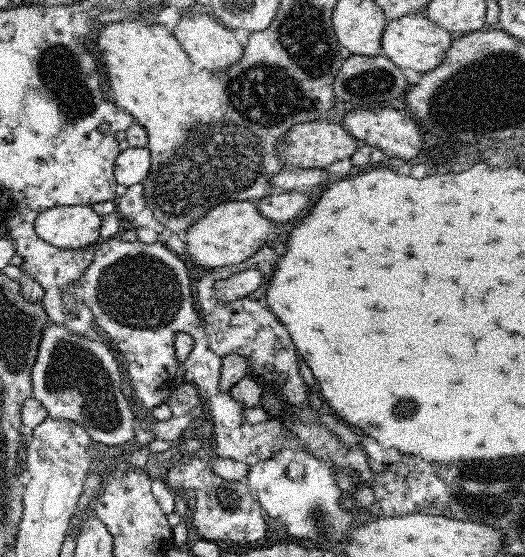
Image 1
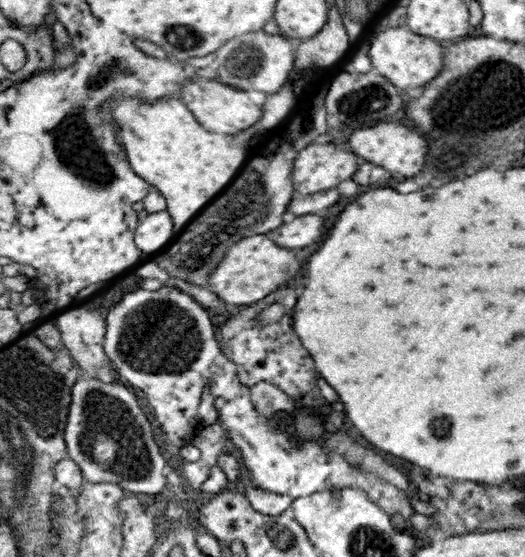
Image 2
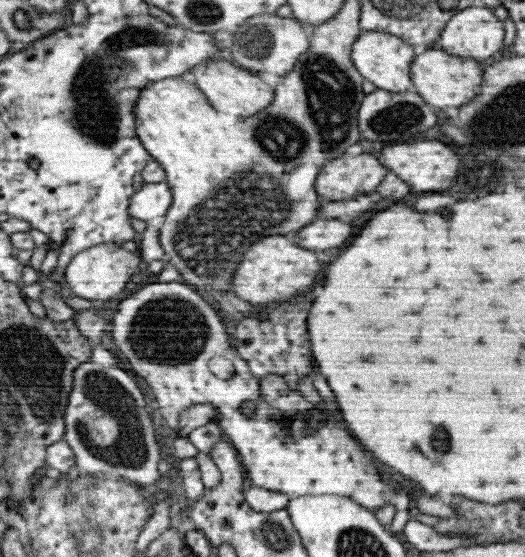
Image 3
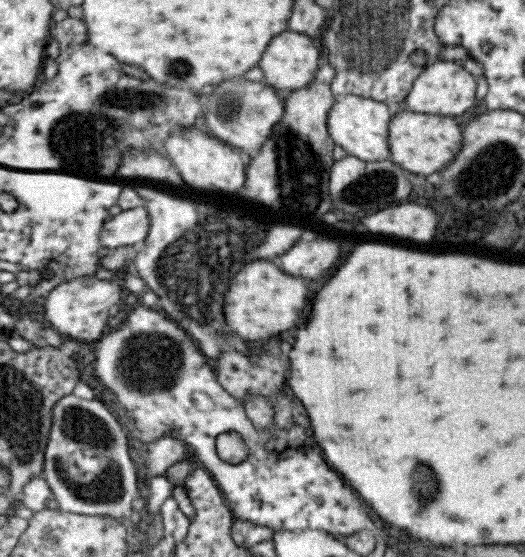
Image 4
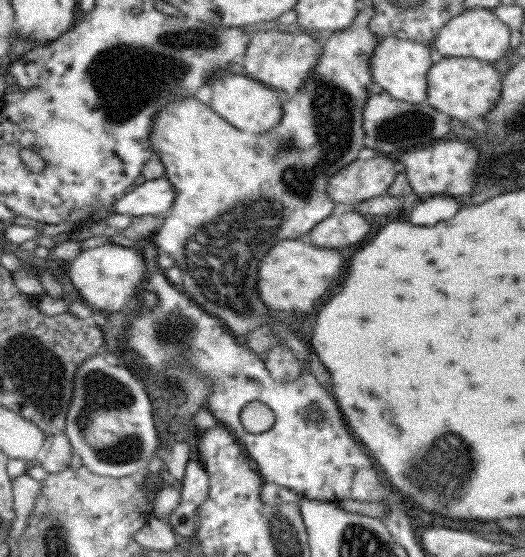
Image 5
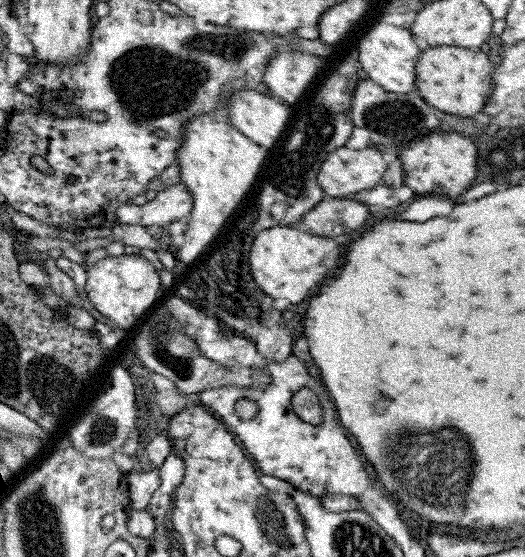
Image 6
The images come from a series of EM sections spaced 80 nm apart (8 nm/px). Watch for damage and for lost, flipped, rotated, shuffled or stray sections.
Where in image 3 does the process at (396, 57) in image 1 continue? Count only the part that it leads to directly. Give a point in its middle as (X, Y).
(445, 81)

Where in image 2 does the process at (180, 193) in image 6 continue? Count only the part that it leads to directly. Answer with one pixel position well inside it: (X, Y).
(153, 234)

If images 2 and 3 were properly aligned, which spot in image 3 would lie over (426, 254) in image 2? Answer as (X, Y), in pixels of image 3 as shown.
(438, 267)

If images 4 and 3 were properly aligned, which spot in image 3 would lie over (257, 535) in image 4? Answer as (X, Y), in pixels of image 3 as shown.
(277, 500)

